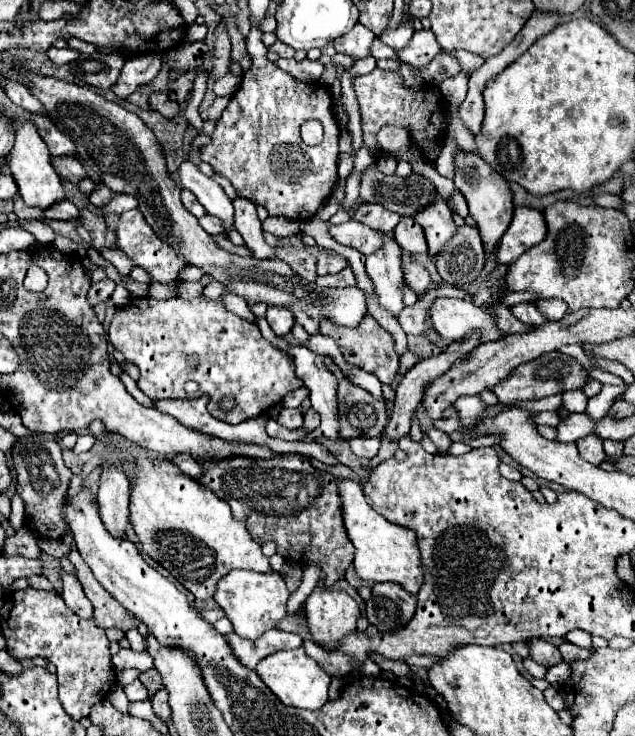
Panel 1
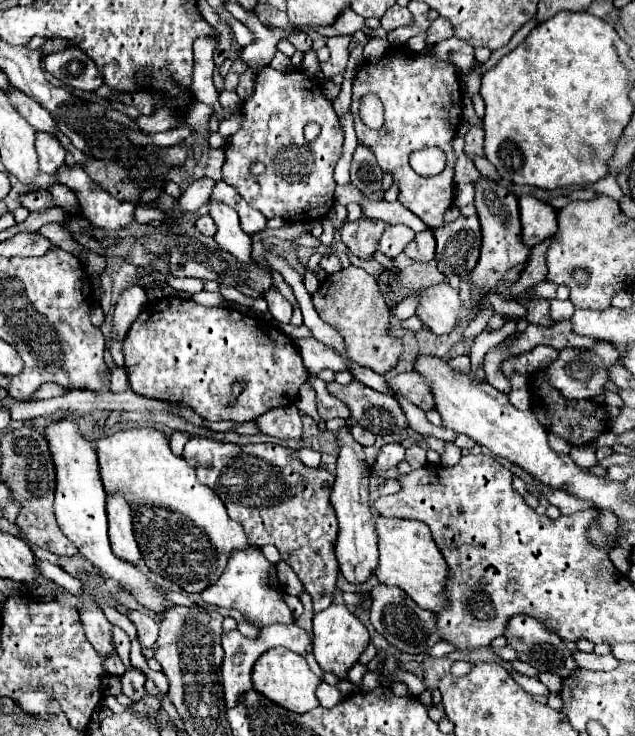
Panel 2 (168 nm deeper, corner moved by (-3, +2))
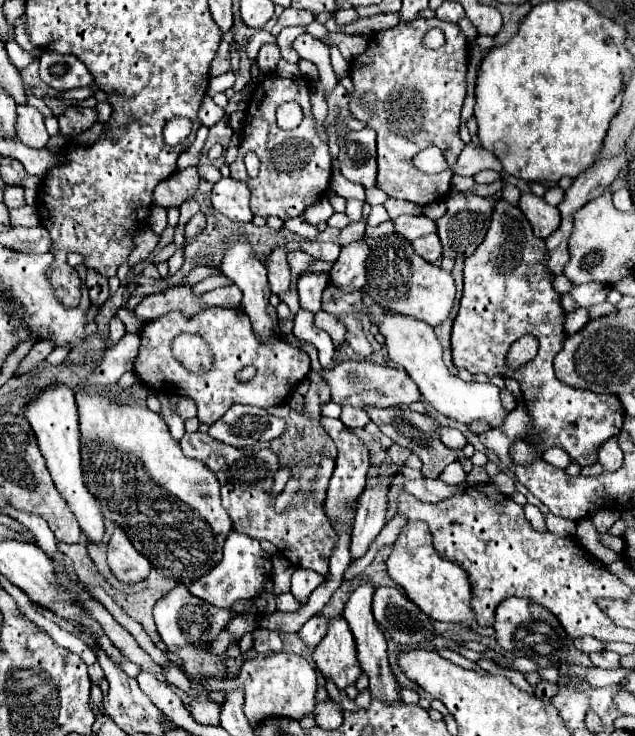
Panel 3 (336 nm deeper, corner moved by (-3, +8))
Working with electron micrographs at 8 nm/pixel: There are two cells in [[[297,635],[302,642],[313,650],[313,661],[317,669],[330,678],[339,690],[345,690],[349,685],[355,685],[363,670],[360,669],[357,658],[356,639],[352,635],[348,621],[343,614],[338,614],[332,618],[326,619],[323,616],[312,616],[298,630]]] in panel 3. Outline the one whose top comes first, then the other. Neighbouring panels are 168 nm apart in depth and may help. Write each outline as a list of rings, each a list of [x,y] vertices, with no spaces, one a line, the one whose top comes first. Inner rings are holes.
[[[343,614],[328,619],[326,635],[312,650],[313,661],[316,663],[317,669],[324,677],[330,678],[339,690],[345,690],[347,686],[355,685],[356,679],[363,672],[358,663],[356,639]]]
[[[312,616],[298,630],[297,635],[302,639],[302,642],[309,648],[313,649],[318,646],[318,643],[324,638],[327,632],[328,619],[323,616]]]

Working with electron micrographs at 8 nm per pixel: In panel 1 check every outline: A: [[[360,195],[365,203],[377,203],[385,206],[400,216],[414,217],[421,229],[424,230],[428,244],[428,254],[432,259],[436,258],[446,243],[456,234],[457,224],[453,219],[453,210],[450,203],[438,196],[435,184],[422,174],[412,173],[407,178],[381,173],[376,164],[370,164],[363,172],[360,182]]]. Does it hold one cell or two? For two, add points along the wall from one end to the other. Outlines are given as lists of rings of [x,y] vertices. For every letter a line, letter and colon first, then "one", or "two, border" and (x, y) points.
A: two, border (437, 194), (432, 202), (413, 216)

